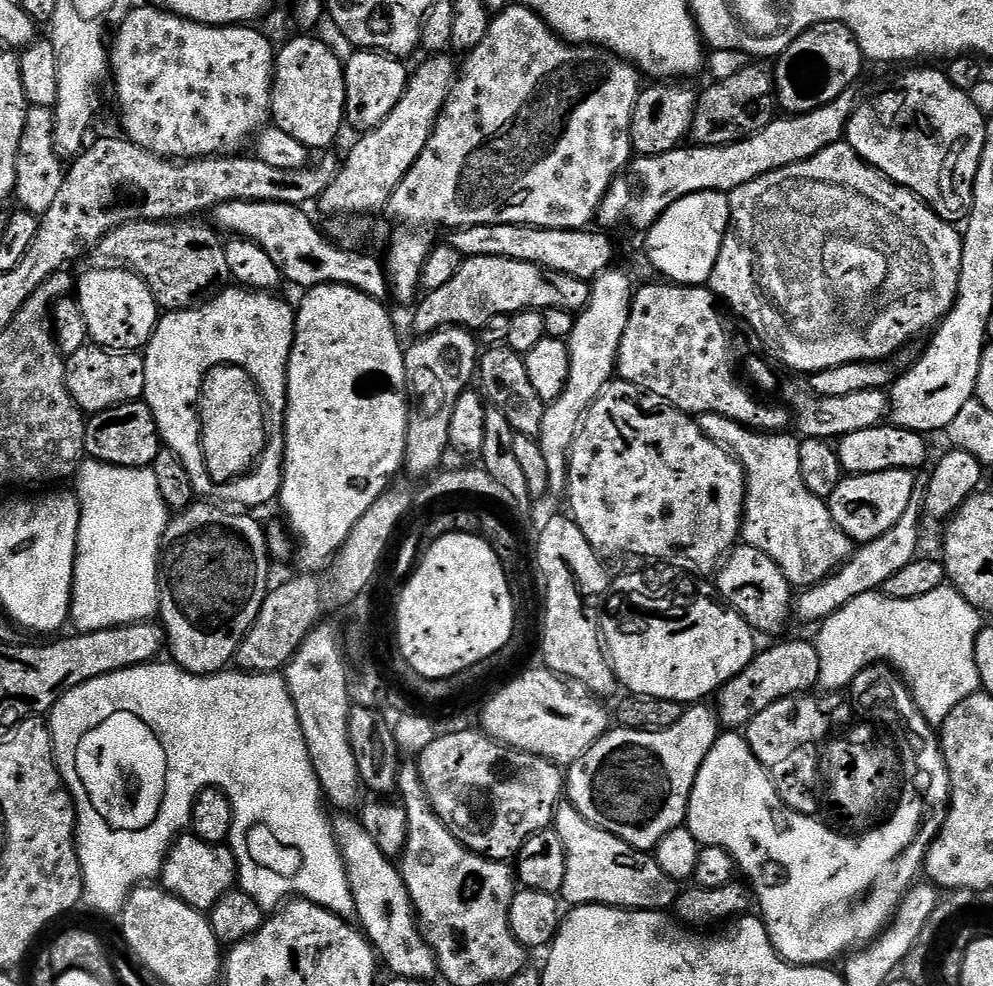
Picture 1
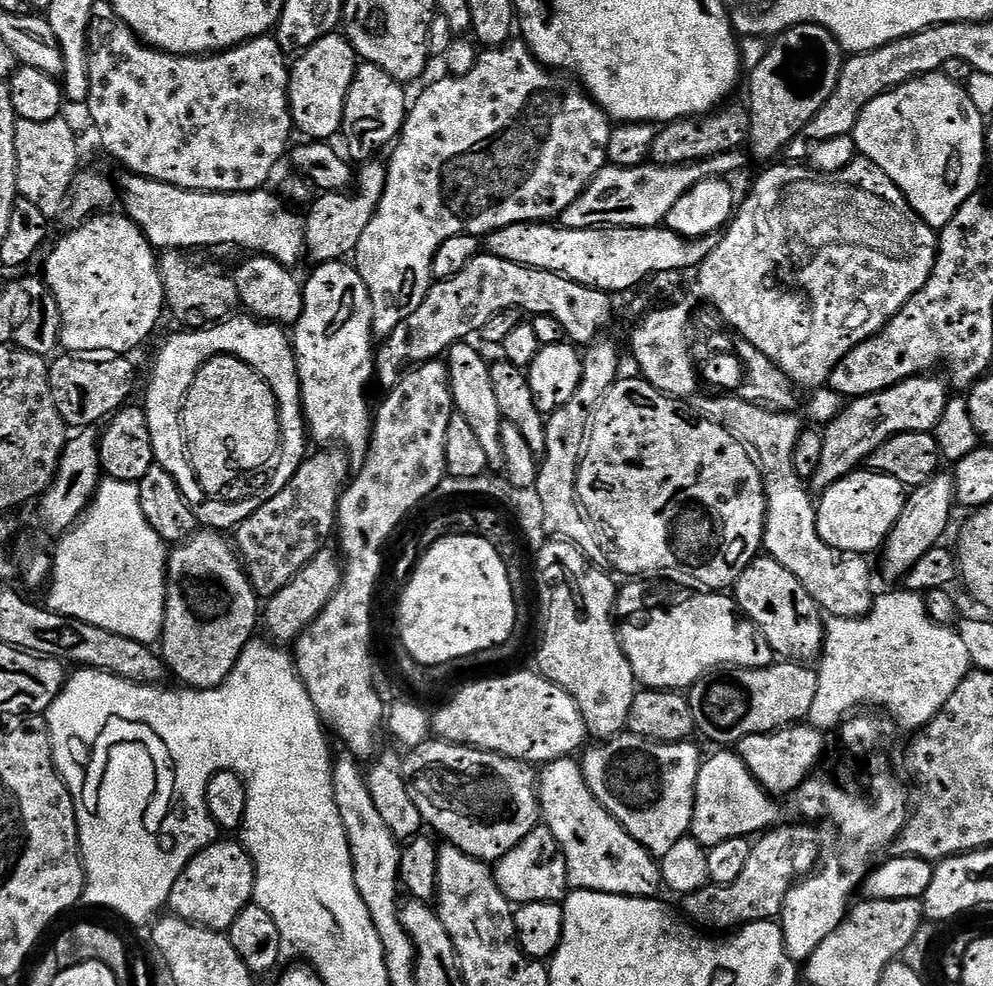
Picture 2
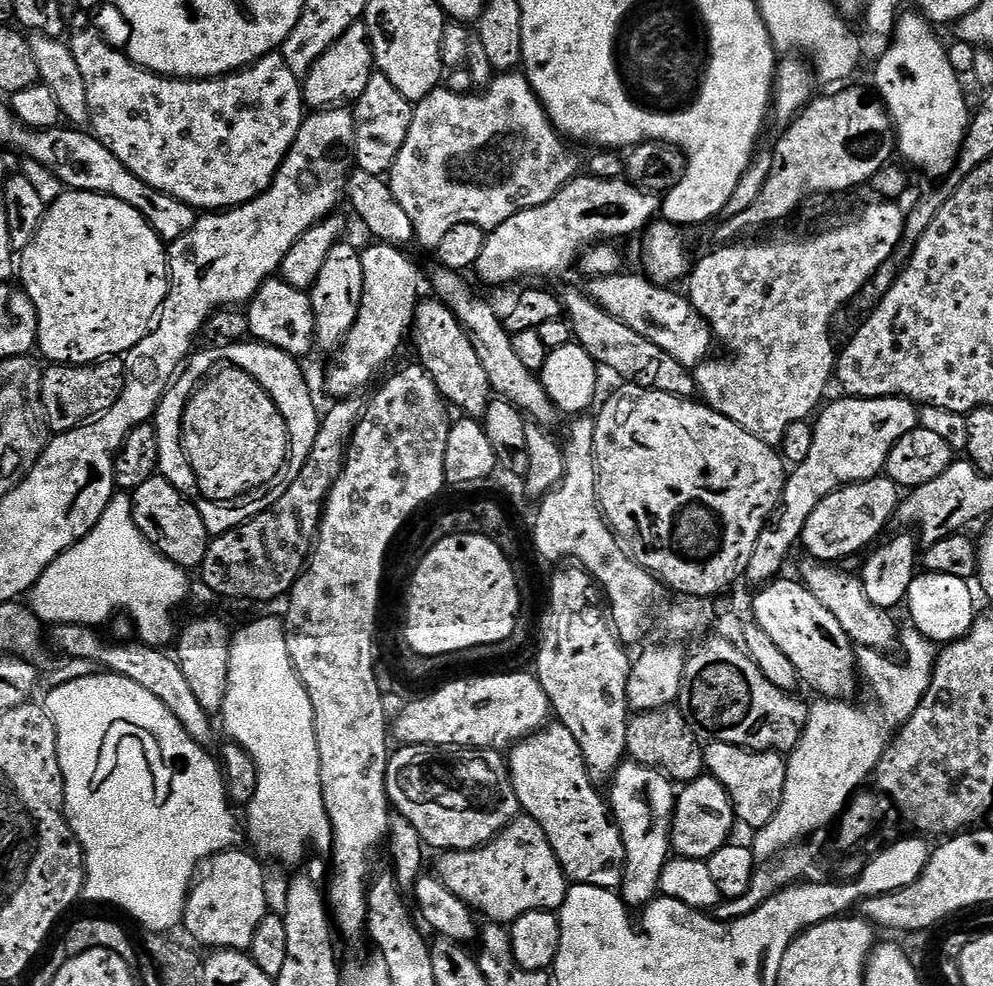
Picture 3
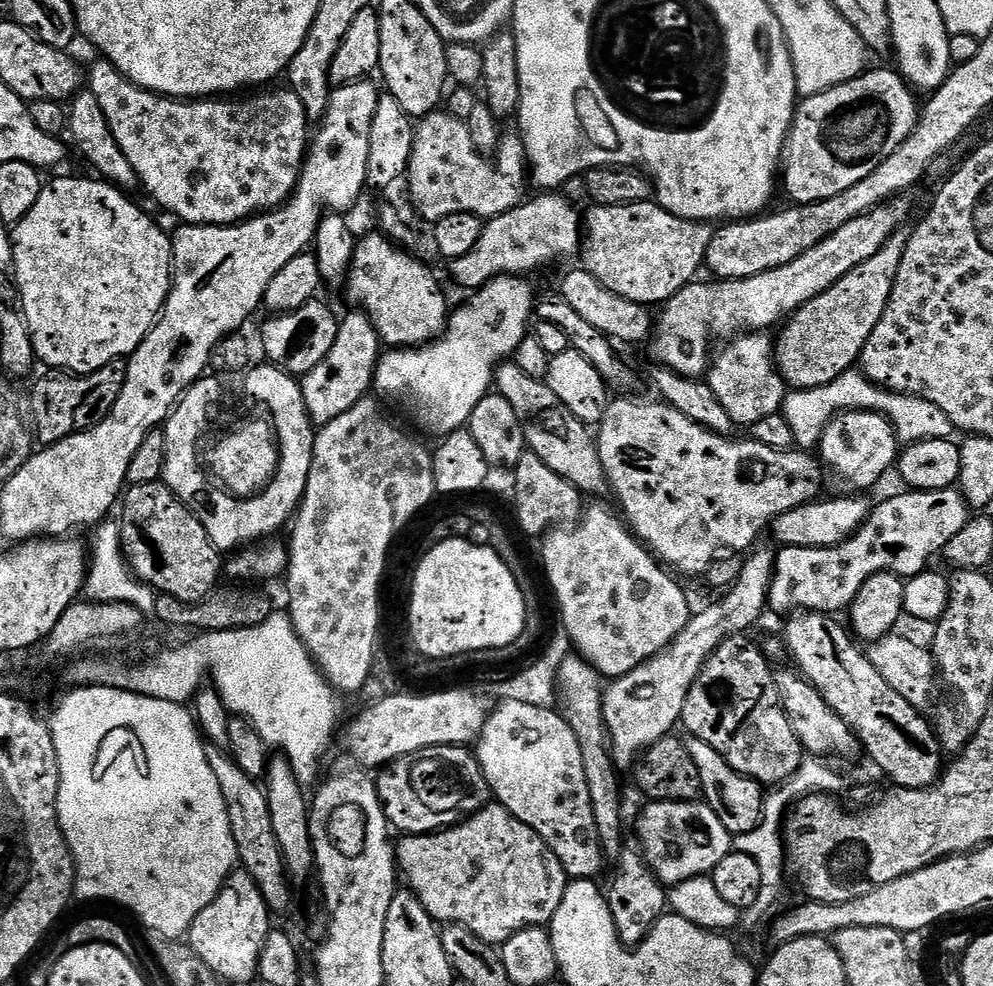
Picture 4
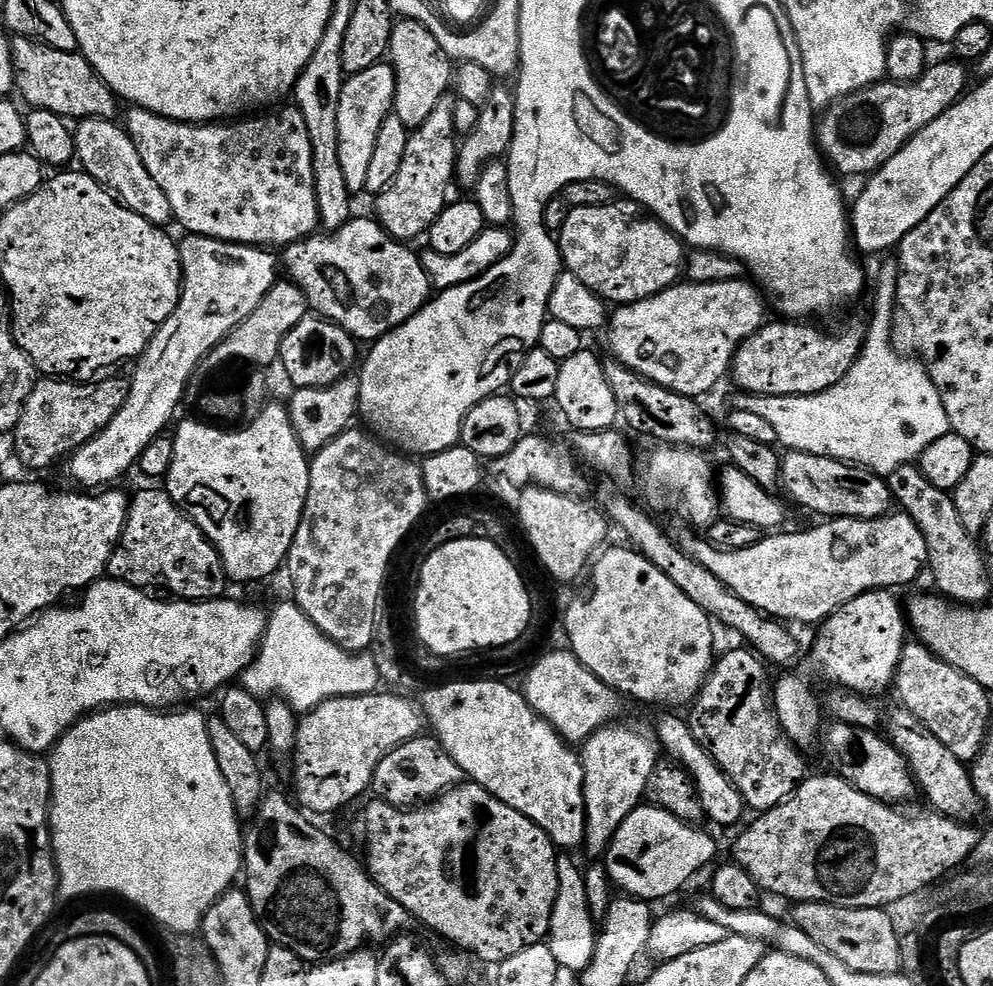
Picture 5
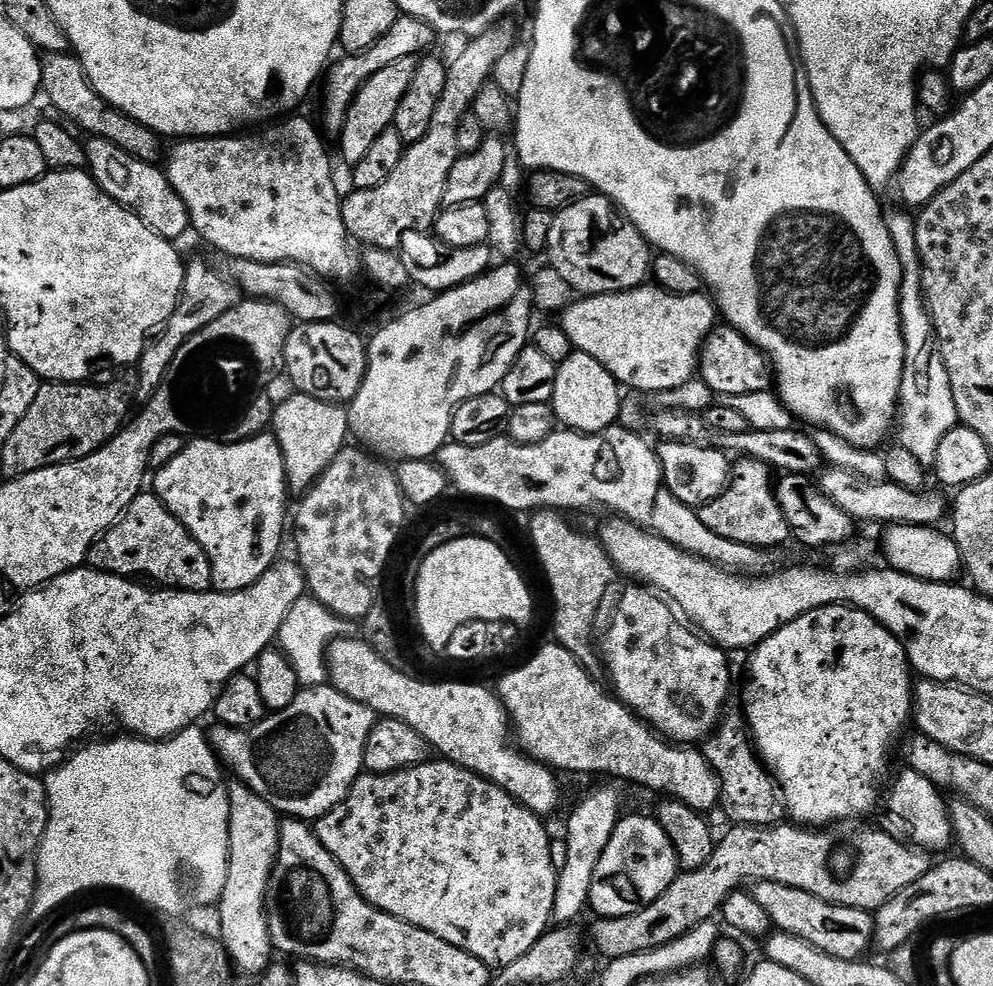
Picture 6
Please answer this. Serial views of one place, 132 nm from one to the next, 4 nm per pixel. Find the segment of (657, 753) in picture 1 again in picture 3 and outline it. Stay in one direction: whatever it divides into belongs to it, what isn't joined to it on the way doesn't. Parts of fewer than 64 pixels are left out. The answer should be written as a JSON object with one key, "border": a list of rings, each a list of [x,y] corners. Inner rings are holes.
{"border":[[[625,762],[612,775],[610,811],[620,827],[624,843],[624,881],[618,895],[629,909],[640,910],[657,899],[662,870],[672,847],[672,815],[676,812],[677,789],[667,776],[635,762]]]}

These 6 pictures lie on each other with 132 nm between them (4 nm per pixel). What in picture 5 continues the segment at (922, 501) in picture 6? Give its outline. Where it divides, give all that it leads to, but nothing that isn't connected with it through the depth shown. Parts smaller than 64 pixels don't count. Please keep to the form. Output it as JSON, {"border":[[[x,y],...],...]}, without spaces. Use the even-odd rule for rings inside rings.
{"border":[[[789,451],[787,455],[780,462],[778,484],[781,489],[784,487],[783,495],[793,505],[801,504],[806,511],[817,512],[820,518],[849,516],[869,520],[893,511],[894,501],[885,477],[876,476],[867,468],[844,464],[834,458],[822,458],[818,454]]]}

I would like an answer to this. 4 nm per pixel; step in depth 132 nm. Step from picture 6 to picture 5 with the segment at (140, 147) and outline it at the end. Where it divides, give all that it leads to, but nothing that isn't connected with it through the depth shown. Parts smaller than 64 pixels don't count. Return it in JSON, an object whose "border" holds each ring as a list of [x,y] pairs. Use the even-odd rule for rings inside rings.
{"border":[[[12,36],[10,43],[12,65],[16,75],[14,88],[17,93],[20,91],[20,96],[28,103],[29,109],[50,110],[69,122],[90,118],[117,119],[117,96],[108,89],[106,82],[102,82],[102,78],[79,51],[54,50],[45,44],[37,44],[35,40],[25,36]]]}

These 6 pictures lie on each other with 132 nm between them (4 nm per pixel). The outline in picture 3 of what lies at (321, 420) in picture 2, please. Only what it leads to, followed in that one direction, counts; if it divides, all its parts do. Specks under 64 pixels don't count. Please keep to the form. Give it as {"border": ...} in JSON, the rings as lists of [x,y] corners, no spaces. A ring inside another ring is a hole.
{"border":[[[341,242],[335,244],[326,254],[326,263],[322,265],[322,274],[318,274],[318,282],[310,289],[314,318],[316,319],[316,342],[322,349],[339,349],[344,343],[350,326],[358,318],[358,310],[362,302],[362,258],[361,249],[352,244]]]}

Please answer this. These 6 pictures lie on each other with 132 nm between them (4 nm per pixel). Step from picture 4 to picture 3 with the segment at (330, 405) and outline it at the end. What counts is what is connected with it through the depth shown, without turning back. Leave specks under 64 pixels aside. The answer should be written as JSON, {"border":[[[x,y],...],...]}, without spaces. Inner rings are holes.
{"border":[[[372,242],[361,251],[362,302],[358,318],[344,343],[335,353],[336,361],[328,372],[324,384],[332,398],[347,398],[363,393],[376,371],[395,354],[400,343],[409,335],[416,316],[416,306],[422,299],[420,293],[420,268],[395,244]]]}

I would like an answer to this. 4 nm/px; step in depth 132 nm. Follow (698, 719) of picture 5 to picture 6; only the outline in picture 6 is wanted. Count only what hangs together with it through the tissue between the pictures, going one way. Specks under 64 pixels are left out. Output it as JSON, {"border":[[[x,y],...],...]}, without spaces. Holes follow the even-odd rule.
{"border":[[[731,710],[723,713],[722,719],[716,725],[716,731],[703,741],[702,751],[706,762],[716,771],[720,780],[719,811],[736,826],[751,828],[771,828],[785,823],[786,805],[776,783],[776,777],[764,767],[760,753],[750,735],[750,729],[745,717]]]}

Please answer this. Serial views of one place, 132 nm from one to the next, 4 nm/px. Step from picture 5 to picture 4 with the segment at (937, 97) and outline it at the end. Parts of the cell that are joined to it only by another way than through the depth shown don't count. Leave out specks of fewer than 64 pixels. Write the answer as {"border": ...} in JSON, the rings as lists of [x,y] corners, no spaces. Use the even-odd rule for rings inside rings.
{"border":[[[876,68],[873,72],[865,70],[850,82],[834,86],[822,94],[803,97],[797,103],[782,157],[782,188],[788,191],[793,205],[834,198],[834,194],[842,194],[842,190],[850,190],[850,186],[858,186],[862,178],[874,174],[874,170],[878,170],[878,166],[882,166],[882,162],[910,138],[920,120],[921,105],[916,104],[917,93],[912,85],[899,71],[889,68]]]}

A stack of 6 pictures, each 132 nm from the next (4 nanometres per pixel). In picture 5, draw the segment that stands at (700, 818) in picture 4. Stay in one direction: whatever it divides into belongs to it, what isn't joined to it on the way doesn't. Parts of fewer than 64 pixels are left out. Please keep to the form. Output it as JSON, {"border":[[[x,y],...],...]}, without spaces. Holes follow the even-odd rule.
{"border":[[[651,806],[635,808],[626,818],[626,822],[622,822],[622,826],[618,826],[618,830],[608,846],[606,853],[608,876],[621,893],[649,902],[664,900],[667,896],[674,895],[679,888],[686,887],[691,882],[692,875],[702,871],[715,858],[716,844],[703,832],[704,830],[703,827],[693,826],[674,818],[674,814],[661,808]]]}

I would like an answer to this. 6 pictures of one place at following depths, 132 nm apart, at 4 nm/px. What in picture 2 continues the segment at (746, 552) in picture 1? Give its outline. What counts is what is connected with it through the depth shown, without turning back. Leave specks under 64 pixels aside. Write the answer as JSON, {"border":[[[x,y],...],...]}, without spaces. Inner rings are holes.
{"border":[[[761,555],[753,560],[750,566],[746,566],[744,573],[736,579],[734,599],[741,613],[756,623],[756,629],[763,634],[766,642],[770,642],[773,653],[777,657],[787,658],[792,662],[812,662],[821,655],[824,646],[825,621],[820,620],[820,616],[822,617],[820,605],[814,602],[814,598],[810,598],[810,594],[806,594],[802,582],[798,582],[798,578],[794,578],[794,574],[786,570],[786,566],[774,562],[771,556]]]}

